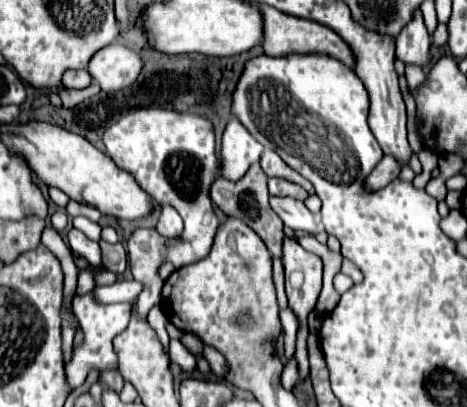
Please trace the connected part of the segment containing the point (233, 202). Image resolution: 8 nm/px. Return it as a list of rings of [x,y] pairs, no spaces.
[[[253,163],[249,171],[239,181],[229,179],[217,179],[211,187],[211,199],[213,203],[227,215],[241,219],[243,223],[249,223],[249,227],[261,237],[261,241],[267,245],[271,255],[281,257],[281,245],[283,245],[283,223],[273,215],[273,209],[269,207],[269,191],[267,191],[267,175],[259,167],[259,163]]]

